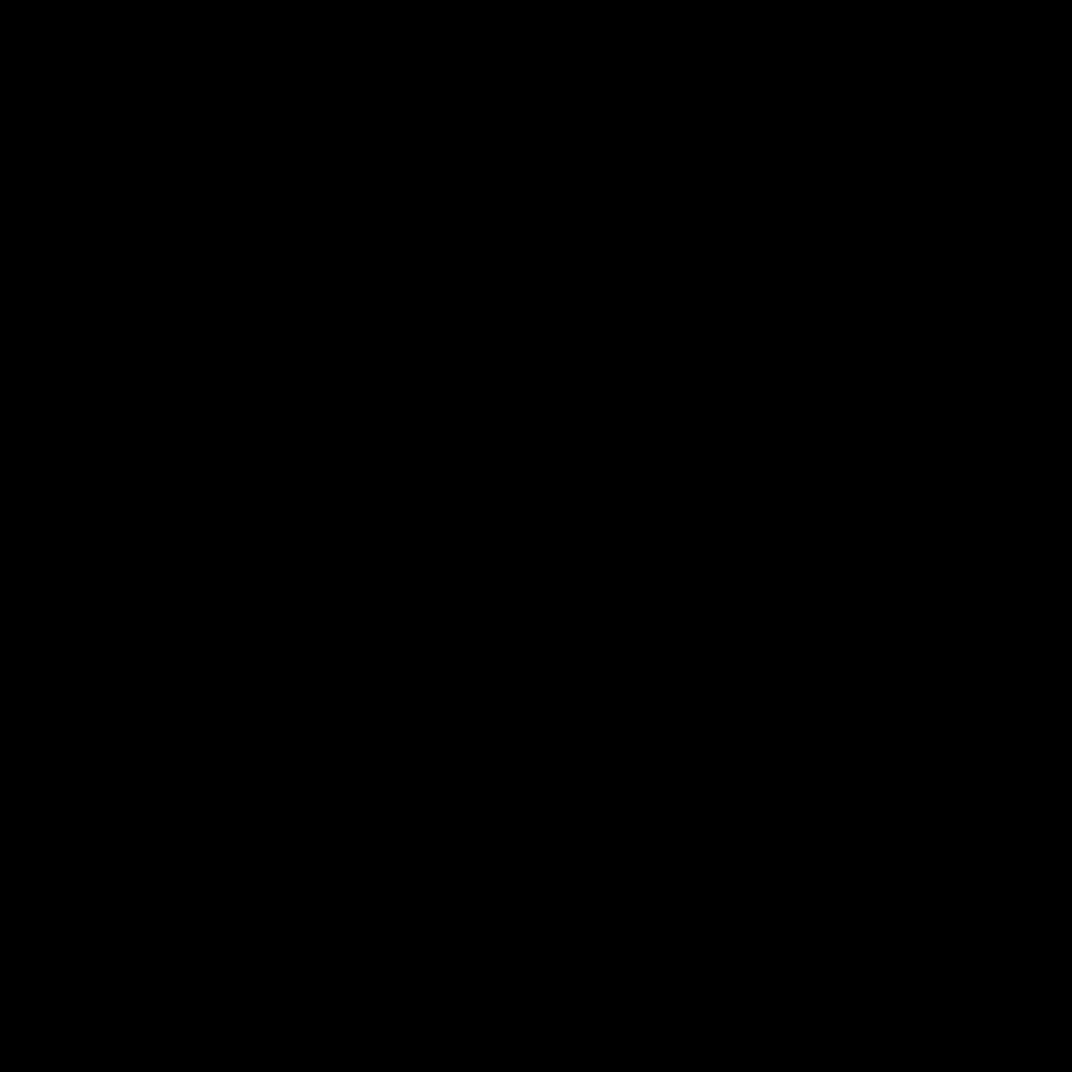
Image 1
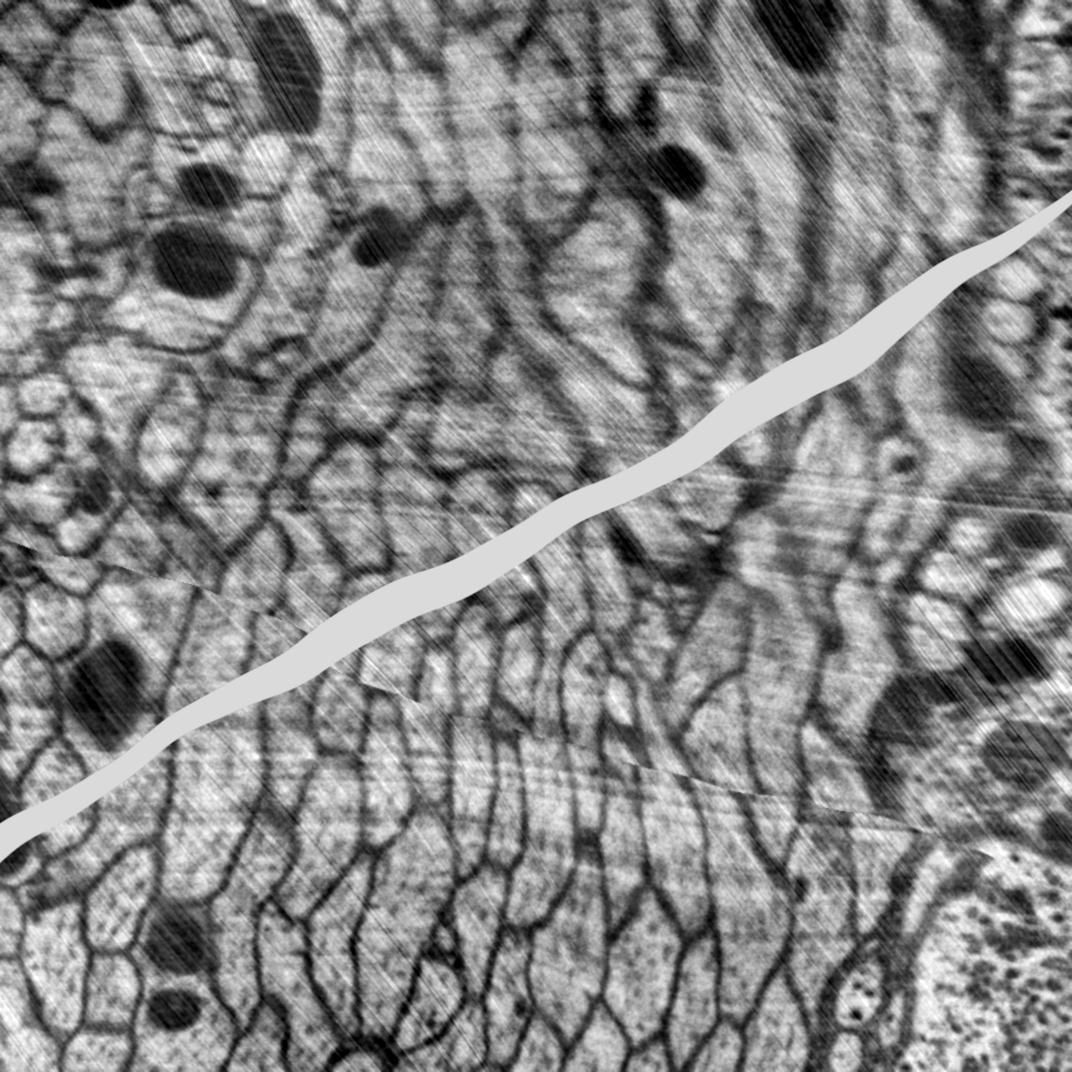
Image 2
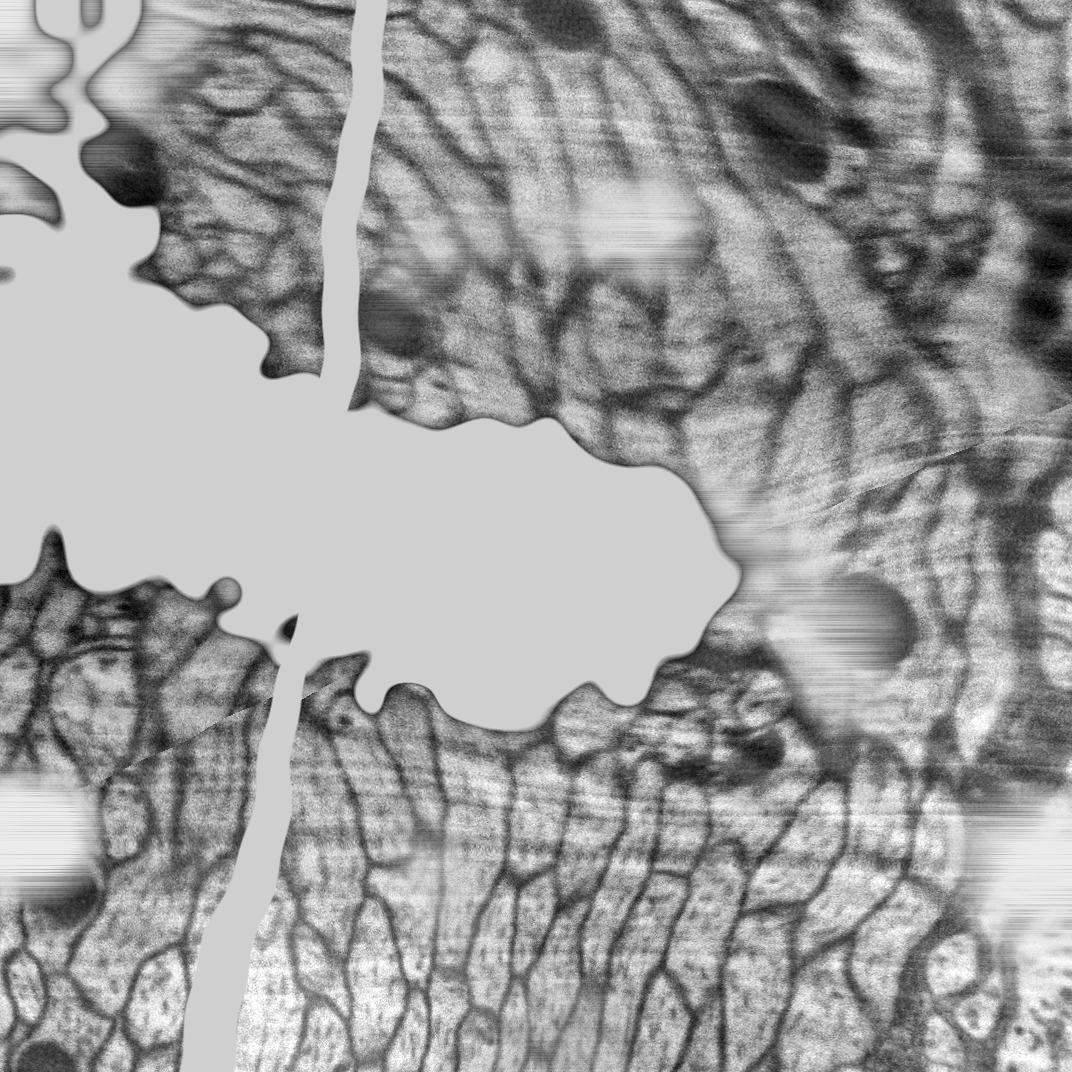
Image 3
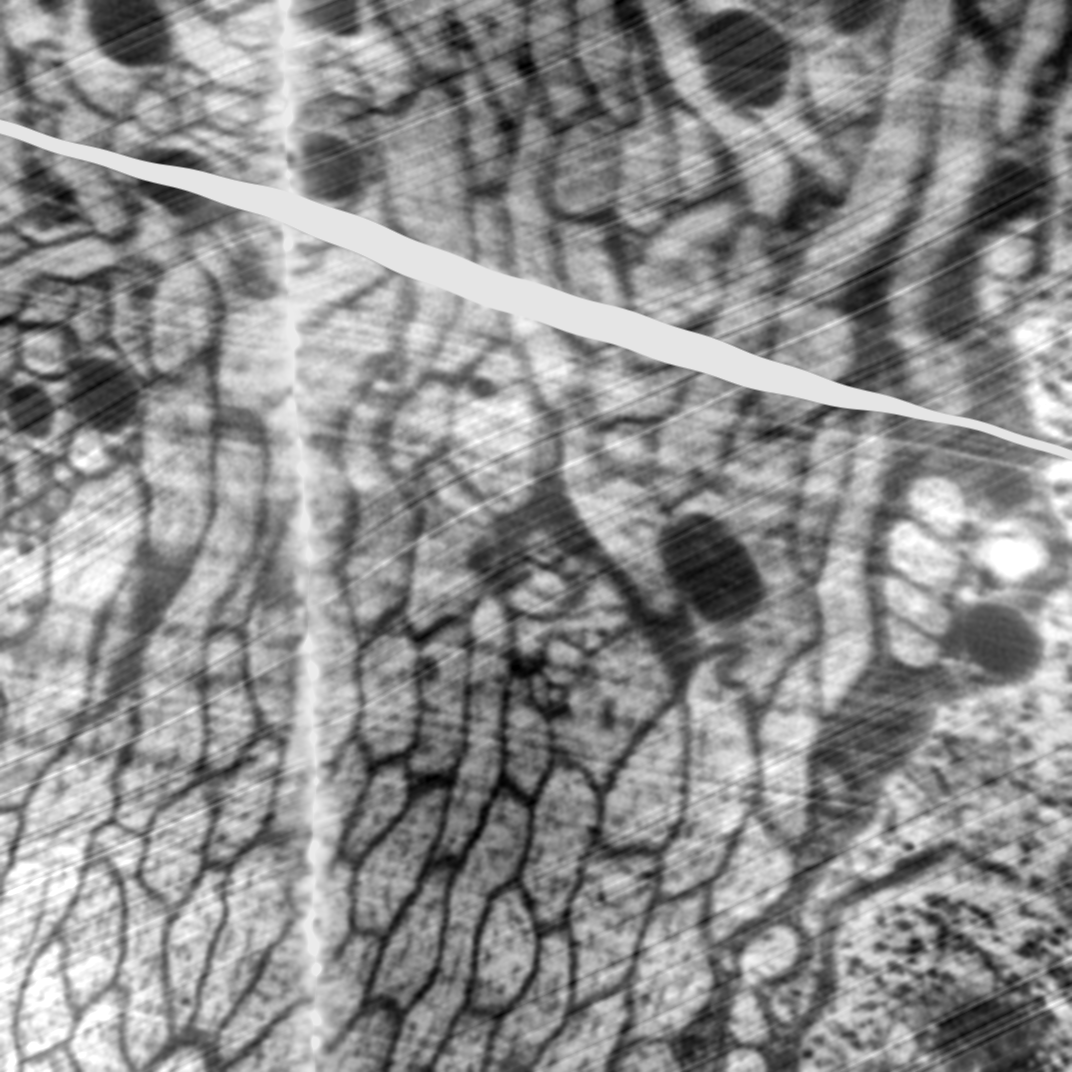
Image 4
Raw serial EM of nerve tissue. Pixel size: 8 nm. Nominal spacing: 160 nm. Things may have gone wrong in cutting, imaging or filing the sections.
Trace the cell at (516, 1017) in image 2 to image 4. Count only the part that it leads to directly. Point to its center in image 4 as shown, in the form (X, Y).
(342, 990)

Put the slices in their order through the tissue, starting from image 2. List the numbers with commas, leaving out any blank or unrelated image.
2, 4, 3

